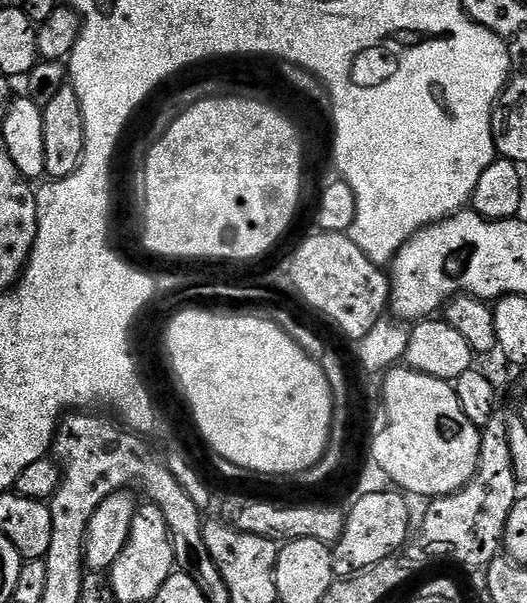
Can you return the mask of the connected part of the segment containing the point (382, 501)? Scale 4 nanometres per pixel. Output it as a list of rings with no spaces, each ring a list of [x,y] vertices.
[[[398,489],[361,495],[354,501],[355,507],[346,511],[347,523],[341,536],[331,546],[333,572],[339,580],[354,578],[356,574],[363,574],[387,558],[398,555],[398,550],[407,542],[407,533],[413,530],[408,495]]]

